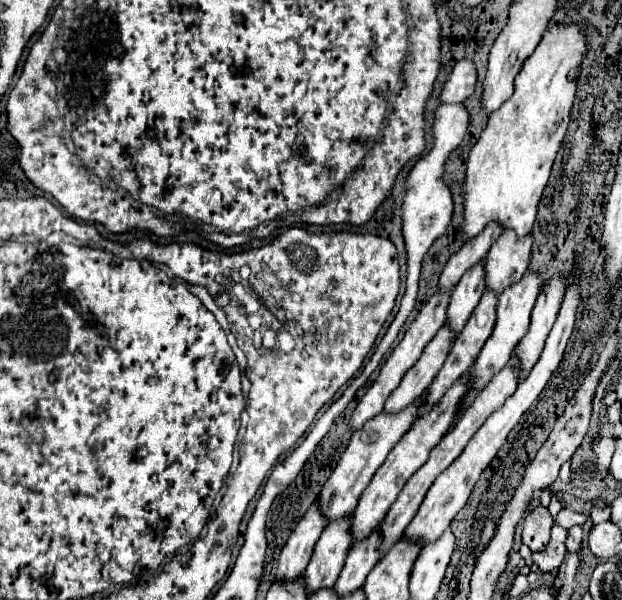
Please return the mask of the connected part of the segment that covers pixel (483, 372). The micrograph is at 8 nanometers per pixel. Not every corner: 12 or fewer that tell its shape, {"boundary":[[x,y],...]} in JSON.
{"boundary":[[528,271],[502,291],[498,319],[474,367],[464,407],[486,387],[526,335],[542,289]]}

